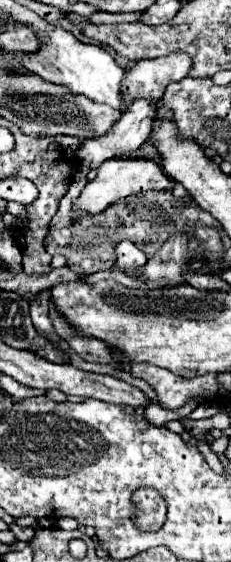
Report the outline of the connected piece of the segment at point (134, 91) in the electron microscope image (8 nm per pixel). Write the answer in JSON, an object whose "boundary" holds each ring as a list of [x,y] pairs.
{"boundary":[[[174,51],[158,59],[144,59],[132,63],[128,67],[128,81],[124,81],[124,99],[128,105],[138,99],[154,99],[160,101],[164,89],[180,81],[192,69],[192,55],[186,51]]]}

